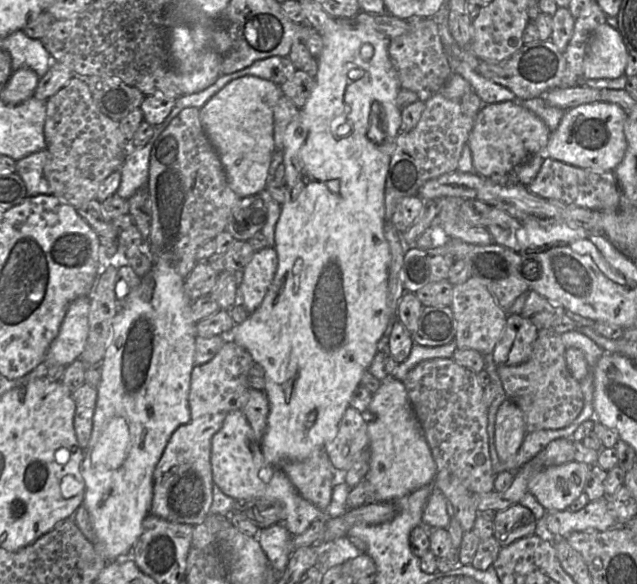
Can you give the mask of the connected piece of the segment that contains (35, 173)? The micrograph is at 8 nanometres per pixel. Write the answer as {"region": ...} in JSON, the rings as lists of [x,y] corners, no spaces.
{"region":[[[44,149],[16,162],[16,172],[25,183],[28,197],[53,195],[49,183],[43,174],[47,158],[48,151]]]}

